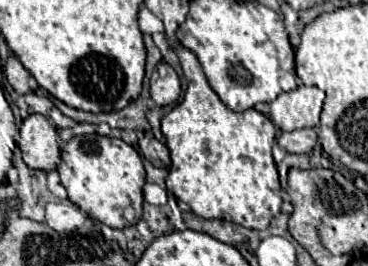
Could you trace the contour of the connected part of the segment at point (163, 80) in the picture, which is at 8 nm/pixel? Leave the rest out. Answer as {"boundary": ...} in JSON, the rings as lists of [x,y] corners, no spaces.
{"boundary":[[[160,61],[156,65],[156,69],[150,77],[150,93],[152,93],[152,99],[156,101],[156,105],[160,105],[160,107],[170,105],[180,97],[180,79],[168,63]]]}

